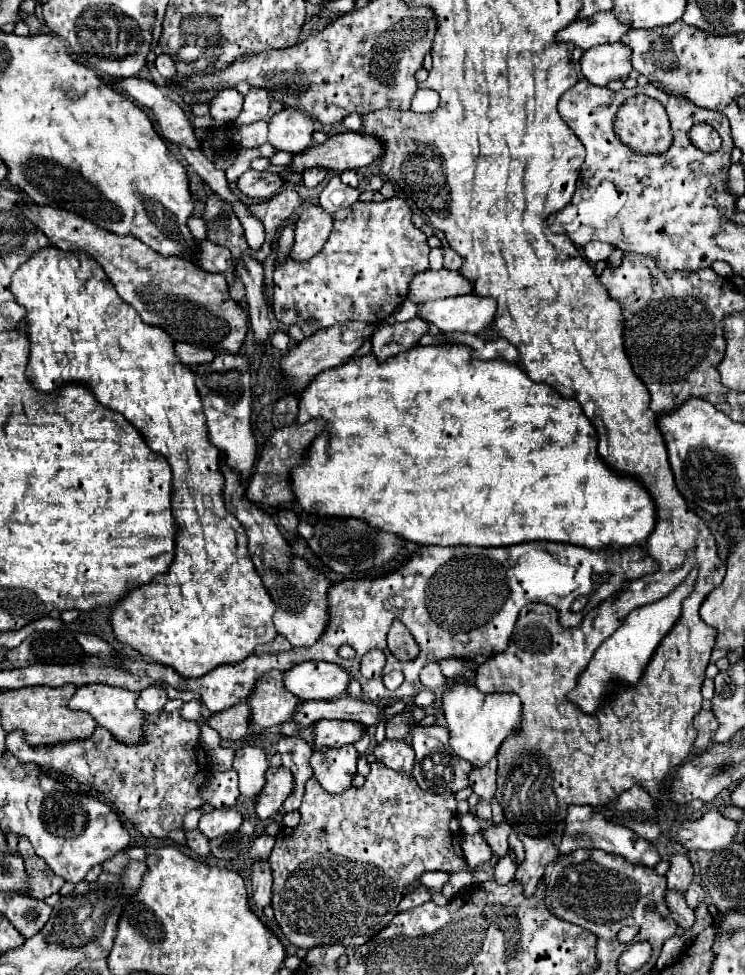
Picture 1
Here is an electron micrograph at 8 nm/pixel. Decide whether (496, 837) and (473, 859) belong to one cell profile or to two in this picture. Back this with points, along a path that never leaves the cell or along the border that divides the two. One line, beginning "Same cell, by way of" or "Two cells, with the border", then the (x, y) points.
Two cells, with the border (479, 833), (481, 834), (481, 837), (484, 837), (484, 840), (488, 843), (489, 849), (492, 849), (494, 860)

